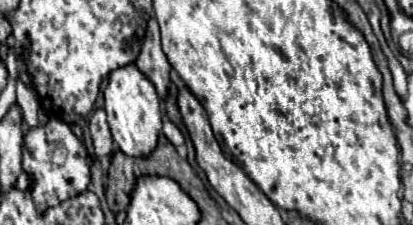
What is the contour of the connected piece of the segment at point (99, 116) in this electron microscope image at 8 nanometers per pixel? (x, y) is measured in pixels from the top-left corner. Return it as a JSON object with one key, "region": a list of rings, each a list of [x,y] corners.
{"region":[[[103,108],[93,110],[93,114],[89,118],[89,130],[91,130],[93,144],[95,144],[95,154],[99,158],[109,156],[113,152],[113,138],[111,138],[107,115]]]}

